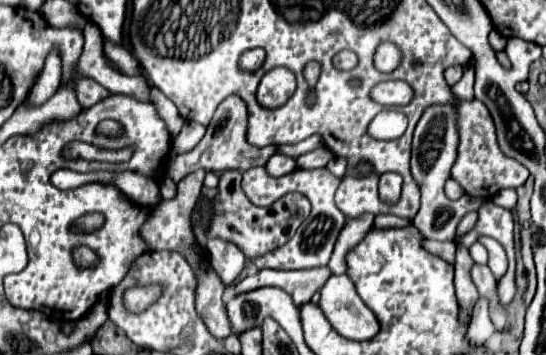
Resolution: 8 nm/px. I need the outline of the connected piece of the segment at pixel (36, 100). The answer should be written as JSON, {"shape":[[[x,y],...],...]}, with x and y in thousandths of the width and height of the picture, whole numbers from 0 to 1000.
{"shape":[[[97,138],[97,149],[82,166],[82,194],[75,200],[64,245],[57,251],[60,262],[53,285],[60,296],[82,290],[86,273],[93,273],[108,239],[112,239],[112,161],[104,161],[104,138]]]}

